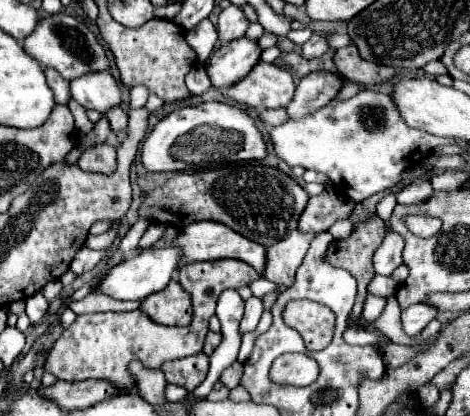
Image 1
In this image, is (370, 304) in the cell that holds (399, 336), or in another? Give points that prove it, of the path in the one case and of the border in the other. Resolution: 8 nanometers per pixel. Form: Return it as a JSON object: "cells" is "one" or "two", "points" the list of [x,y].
{"cells":"two","points":[[373,324],[381,316],[381,313],[383,312],[383,309],[386,305],[386,298]]}

